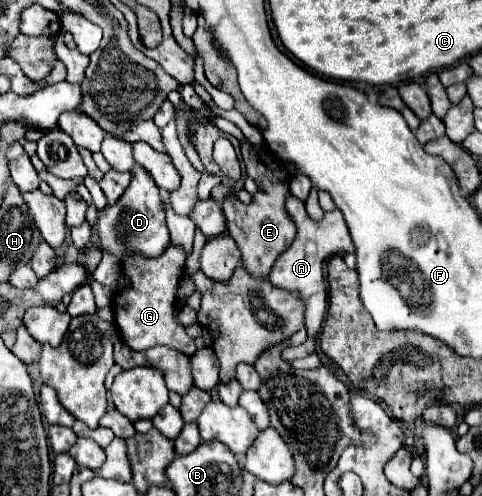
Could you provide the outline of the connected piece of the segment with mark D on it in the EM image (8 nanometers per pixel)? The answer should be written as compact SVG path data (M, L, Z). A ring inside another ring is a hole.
M135 165L131 171L133 181L123 197L115 205L107 205L95 223L99 247L115 255L119 261L123 261L127 255L141 255L149 259L159 257L171 241L169 229L165 225L165 203L159 195L159 187L155 181L151 181L151 175L141 169L141 165Z

